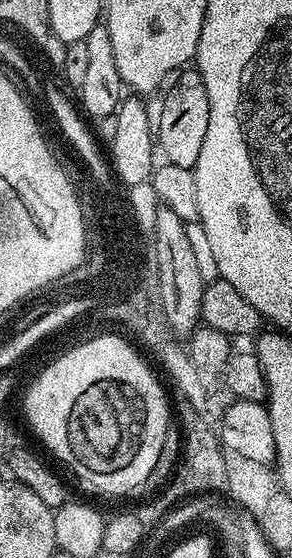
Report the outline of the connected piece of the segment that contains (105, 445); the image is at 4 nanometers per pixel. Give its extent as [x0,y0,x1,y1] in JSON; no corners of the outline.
[25,334,171,494]

